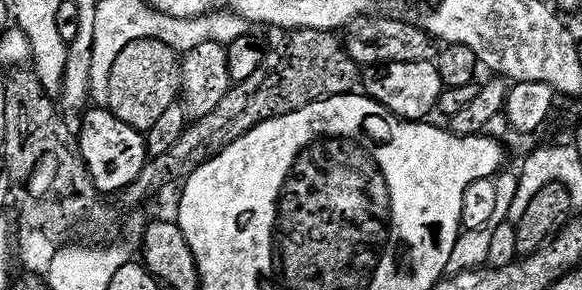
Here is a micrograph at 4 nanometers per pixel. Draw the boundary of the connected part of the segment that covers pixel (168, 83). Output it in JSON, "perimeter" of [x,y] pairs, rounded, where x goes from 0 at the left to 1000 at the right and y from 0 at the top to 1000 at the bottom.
{"perimeter":[[[237,138],[208,186],[201,186],[201,214],[194,214],[194,241],[187,255],[187,297],[180,321],[180,369],[201,410],[215,421],[215,434],[229,434],[247,462],[294,372],[301,328],[311,317],[311,193],[299,166],[292,166],[275,138]]]}

